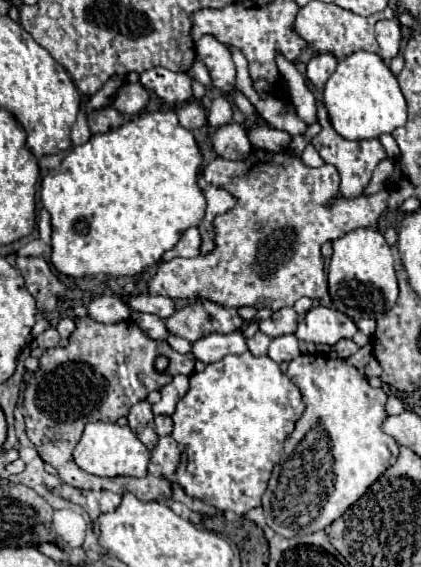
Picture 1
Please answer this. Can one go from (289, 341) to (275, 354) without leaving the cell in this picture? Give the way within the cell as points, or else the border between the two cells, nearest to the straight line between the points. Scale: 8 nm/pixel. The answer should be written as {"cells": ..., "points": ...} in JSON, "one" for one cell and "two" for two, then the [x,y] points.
{"cells":"one","points":[[275,347]]}

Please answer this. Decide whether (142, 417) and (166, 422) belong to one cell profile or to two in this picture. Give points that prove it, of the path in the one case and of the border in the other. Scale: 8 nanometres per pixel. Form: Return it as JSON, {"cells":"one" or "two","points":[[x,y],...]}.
{"cells":"two","points":[[154,415],[154,423],[156,426],[155,432],[160,437]]}

